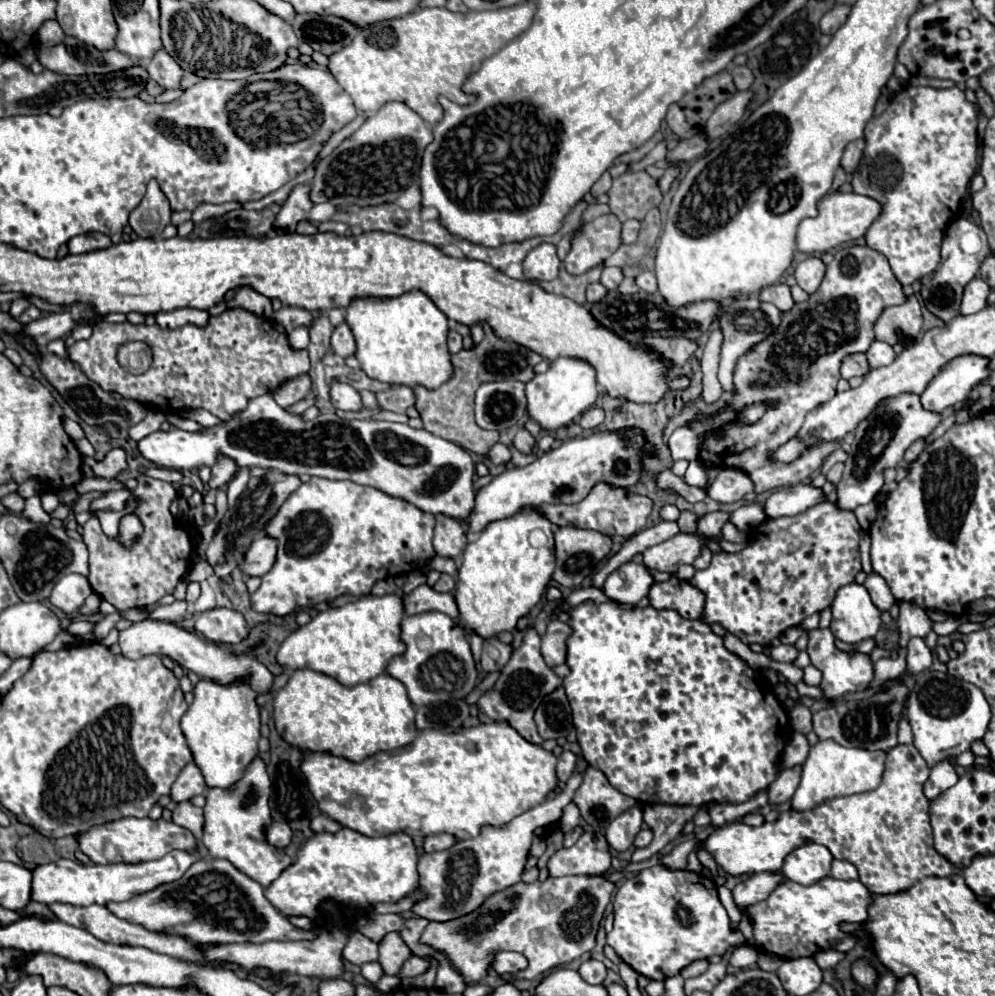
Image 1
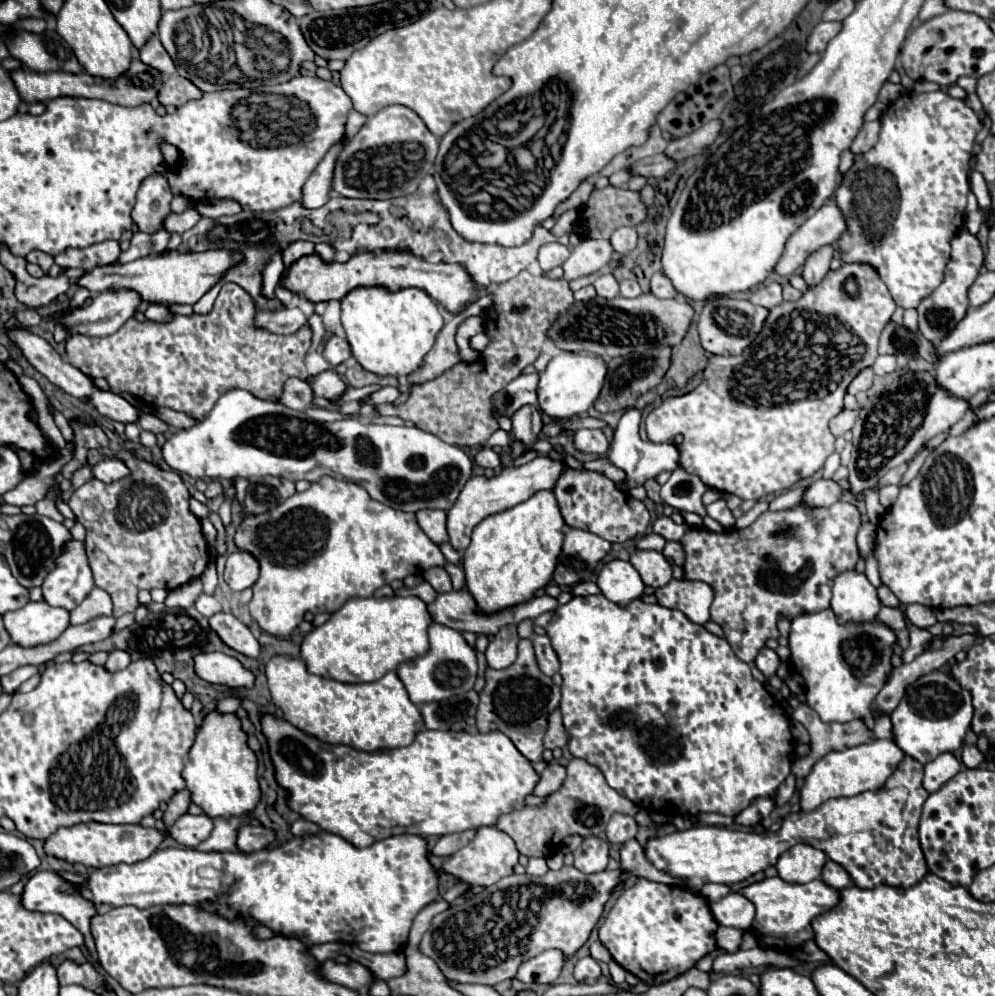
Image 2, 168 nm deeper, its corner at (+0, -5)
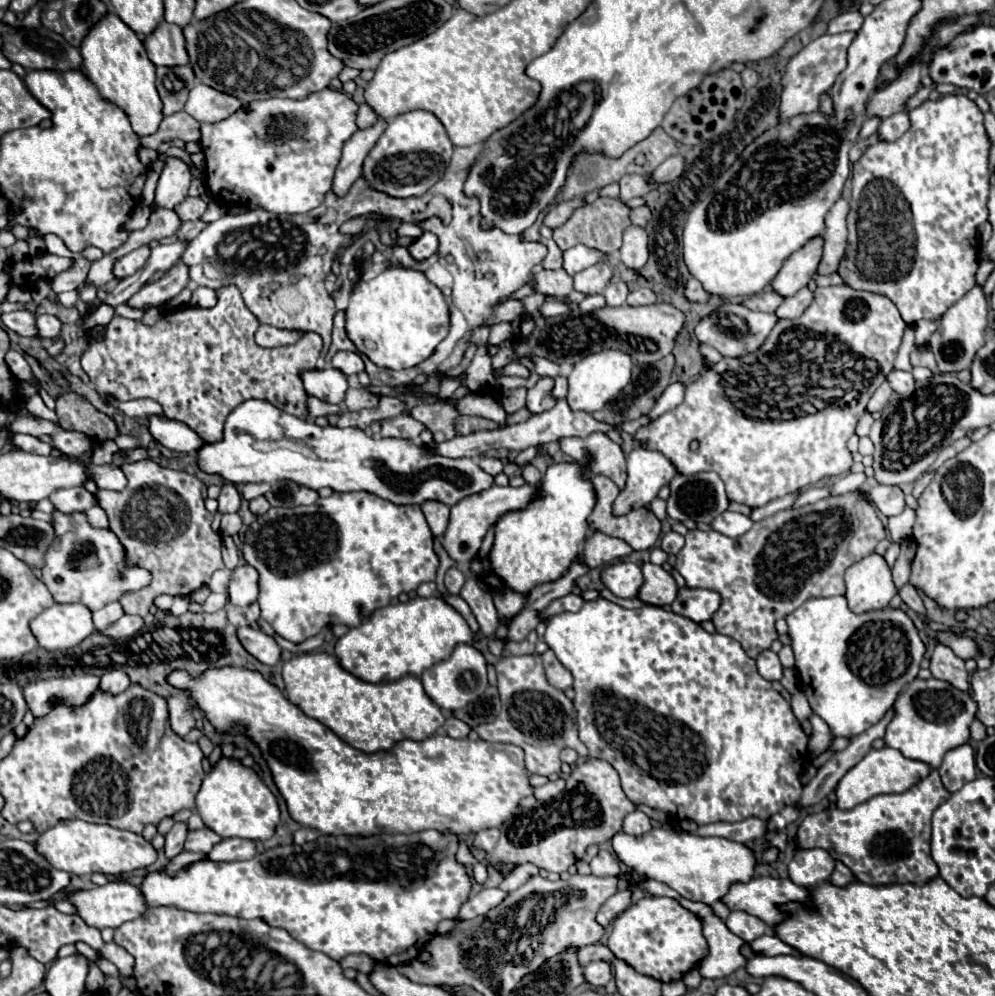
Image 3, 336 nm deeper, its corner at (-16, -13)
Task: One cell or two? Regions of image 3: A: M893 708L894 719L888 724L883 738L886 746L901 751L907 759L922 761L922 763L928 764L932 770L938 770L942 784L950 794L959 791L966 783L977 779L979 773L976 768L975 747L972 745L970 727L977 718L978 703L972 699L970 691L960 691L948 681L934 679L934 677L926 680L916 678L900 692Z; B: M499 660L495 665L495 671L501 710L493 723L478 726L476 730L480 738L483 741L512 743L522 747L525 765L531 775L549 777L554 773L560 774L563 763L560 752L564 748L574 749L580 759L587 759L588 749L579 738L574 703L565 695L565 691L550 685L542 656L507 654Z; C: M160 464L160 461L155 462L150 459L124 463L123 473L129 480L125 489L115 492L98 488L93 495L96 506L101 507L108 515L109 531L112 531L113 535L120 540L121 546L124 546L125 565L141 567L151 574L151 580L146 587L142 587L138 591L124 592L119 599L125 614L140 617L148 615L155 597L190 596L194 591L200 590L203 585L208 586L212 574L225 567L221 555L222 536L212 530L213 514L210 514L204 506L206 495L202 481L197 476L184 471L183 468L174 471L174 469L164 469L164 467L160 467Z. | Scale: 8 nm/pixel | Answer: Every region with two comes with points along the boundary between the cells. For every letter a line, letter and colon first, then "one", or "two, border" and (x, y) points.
A: two, border (971, 743), (965, 742), (952, 748), (943, 757), (938, 769)
B: one
C: one

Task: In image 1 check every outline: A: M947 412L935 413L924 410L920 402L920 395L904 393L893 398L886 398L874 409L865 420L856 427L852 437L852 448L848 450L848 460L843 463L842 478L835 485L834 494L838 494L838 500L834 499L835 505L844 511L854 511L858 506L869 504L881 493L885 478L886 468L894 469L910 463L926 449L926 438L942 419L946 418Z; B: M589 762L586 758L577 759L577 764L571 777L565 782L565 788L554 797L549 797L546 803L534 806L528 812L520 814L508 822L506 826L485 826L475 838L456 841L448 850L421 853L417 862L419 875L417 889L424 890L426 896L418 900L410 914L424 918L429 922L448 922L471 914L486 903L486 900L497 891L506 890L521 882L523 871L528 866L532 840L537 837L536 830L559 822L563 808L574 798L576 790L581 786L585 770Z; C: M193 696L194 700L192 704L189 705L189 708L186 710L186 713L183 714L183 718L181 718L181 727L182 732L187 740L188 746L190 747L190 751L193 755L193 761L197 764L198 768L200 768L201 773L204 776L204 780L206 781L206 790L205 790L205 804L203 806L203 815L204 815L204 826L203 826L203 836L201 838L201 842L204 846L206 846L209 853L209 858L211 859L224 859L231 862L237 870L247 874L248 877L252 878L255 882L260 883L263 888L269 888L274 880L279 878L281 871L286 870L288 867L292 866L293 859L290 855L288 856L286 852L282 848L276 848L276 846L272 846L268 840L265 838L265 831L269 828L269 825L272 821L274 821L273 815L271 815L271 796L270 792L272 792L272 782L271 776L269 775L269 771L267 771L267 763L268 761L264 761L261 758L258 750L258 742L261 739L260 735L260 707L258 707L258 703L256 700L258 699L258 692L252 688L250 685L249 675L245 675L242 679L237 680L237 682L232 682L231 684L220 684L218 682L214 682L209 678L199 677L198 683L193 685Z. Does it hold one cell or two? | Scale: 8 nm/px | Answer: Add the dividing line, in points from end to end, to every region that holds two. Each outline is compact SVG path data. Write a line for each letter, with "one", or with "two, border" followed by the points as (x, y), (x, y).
A: two, border (923, 438), (916, 439), (905, 450), (902, 460), (904, 463)
B: one
C: two, border (259, 754), (246, 766), (236, 781), (222, 788), (219, 786), (207, 787)

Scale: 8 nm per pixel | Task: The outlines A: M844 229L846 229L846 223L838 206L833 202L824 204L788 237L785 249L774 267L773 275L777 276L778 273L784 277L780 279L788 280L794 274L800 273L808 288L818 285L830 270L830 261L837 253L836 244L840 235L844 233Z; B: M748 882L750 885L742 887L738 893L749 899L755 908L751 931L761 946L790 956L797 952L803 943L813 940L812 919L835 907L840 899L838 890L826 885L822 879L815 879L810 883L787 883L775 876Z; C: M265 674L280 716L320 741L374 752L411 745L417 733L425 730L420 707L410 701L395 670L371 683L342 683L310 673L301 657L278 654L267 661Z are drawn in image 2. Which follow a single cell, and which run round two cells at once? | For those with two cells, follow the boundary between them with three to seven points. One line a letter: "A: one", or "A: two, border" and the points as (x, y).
A: two, border (835, 247), (831, 244), (823, 244), (817, 248), (804, 261), (799, 269), (800, 272)
B: one
C: one

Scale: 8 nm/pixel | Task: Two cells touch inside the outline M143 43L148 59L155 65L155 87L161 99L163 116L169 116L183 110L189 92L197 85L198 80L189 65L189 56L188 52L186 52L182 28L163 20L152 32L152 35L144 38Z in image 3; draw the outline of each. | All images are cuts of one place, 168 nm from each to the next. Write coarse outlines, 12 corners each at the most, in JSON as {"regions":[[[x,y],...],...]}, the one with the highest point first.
{"regions":[[[163,20],[143,40],[155,66],[189,64],[180,26]],[[189,64],[155,66],[163,116],[183,110],[198,82]]]}

